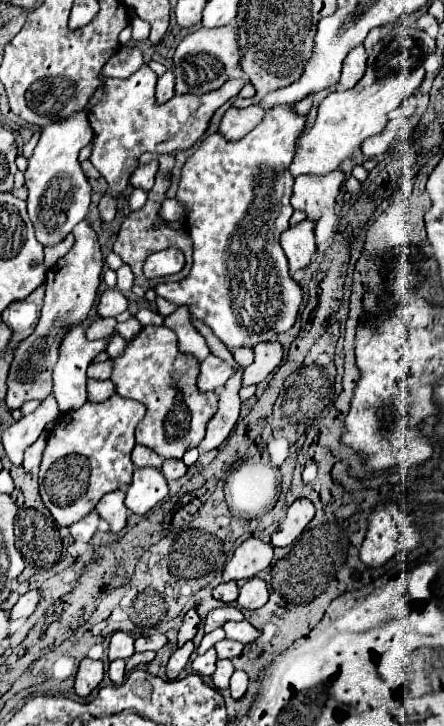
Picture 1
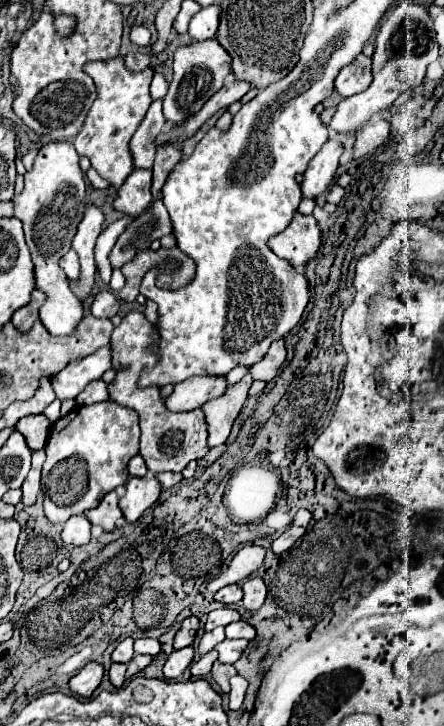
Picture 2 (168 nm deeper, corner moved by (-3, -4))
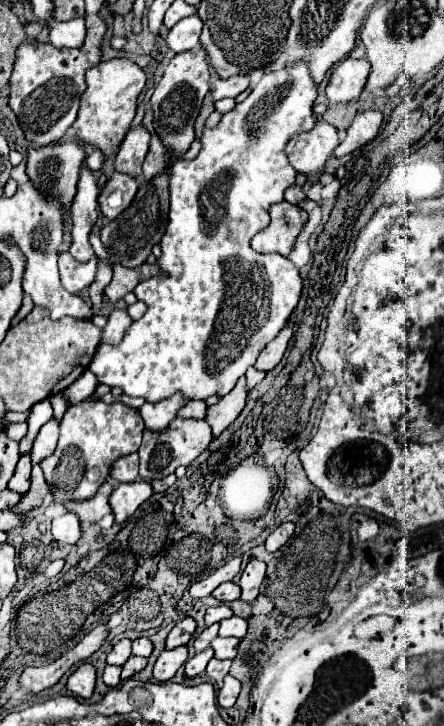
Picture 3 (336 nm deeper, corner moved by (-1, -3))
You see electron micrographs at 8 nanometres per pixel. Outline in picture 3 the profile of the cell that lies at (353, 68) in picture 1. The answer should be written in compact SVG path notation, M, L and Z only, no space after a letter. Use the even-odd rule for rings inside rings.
M353 58L341 60L333 68L327 90L325 90L329 102L339 104L339 102L355 100L365 86L367 74L369 74L369 62L367 60L353 60Z

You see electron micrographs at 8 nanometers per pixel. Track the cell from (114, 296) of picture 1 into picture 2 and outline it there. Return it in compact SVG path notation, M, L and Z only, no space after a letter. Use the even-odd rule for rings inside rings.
M99 291L95 295L95 301L91 305L91 313L95 317L111 319L117 311L119 311L119 301L117 301L117 295L115 293L111 293L111 291Z

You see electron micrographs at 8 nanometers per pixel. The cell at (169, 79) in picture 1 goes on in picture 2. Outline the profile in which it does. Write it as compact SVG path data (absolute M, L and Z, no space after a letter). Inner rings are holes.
M161 99L153 101L145 119L137 127L135 135L129 141L129 149L133 153L133 167L151 169L155 157L155 139L161 133L165 119L161 113Z

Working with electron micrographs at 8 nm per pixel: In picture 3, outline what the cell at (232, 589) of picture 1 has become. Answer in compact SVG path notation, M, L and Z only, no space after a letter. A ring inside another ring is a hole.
M223 582L223 586L215 588L215 592L211 596L217 598L219 602L231 602L241 596L241 588L235 582Z

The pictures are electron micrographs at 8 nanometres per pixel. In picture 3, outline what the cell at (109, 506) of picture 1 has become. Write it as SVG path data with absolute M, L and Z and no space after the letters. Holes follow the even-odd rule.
M105 482L91 500L85 500L85 502L67 502L67 510L75 512L81 522L87 522L87 524L99 522L103 516L111 514L111 506L109 506L111 490L113 490L111 484Z

